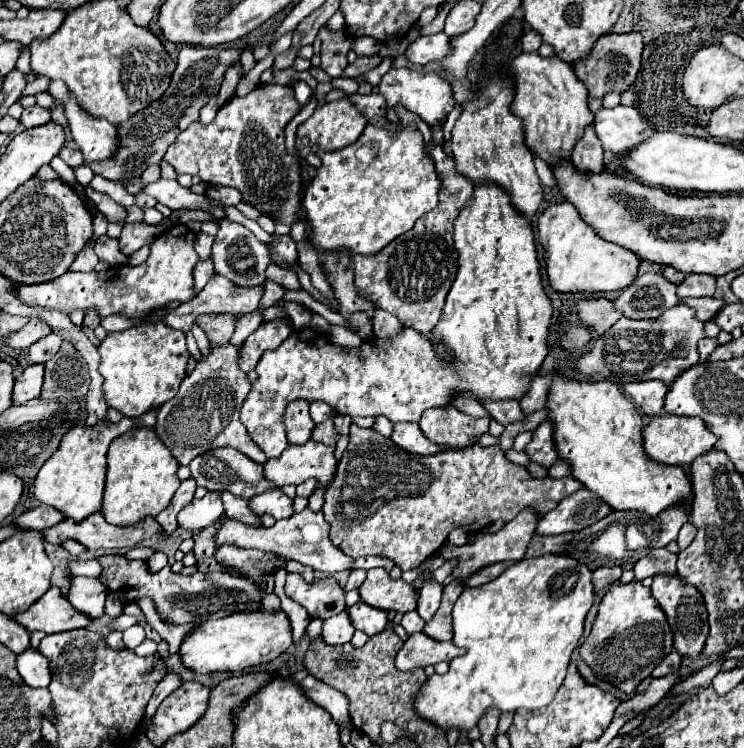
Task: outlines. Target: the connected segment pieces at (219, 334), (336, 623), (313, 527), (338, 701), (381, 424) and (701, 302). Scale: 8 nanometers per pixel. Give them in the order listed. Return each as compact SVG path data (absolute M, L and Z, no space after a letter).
M202 314L196 318L196 324L206 332L210 344L214 342L228 342L234 334L236 316L232 314Z
M342 610L340 614L328 618L324 622L324 628L322 628L322 638L324 638L326 644L344 644L344 642L350 642L352 634L354 634L354 626L352 626L350 616L348 616L346 610Z
M304 510L300 514L292 514L290 518L282 518L278 520L272 528L266 526L246 526L244 522L238 522L234 518L224 516L220 520L220 526L216 528L216 546L224 546L224 544L234 544L240 548L258 548L264 552L272 552L280 558L286 560L298 560L304 566L310 566L312 570L320 570L324 574L336 574L340 570L348 570L352 564L352 558L342 554L342 550L338 550L329 538L330 525L324 520L322 512L312 512L312 510Z
M306 676L300 682L300 688L304 690L304 694L314 704L318 704L320 708L328 710L330 716L336 720L336 724L340 728L344 728L348 732L354 730L354 726L350 722L350 712L348 712L348 698L340 690L336 690L336 688L324 684L324 682L320 682L320 680L312 678L312 676Z
M380 414L380 416L376 416L376 418L374 418L374 426L372 426L372 428L374 428L376 432L380 432L382 436L390 438L390 436L392 436L392 426L394 426L394 424L392 424L386 416L382 416L382 414Z
M684 298L682 302L686 306L690 306L702 322L712 320L716 316L716 312L724 306L724 302L718 298Z

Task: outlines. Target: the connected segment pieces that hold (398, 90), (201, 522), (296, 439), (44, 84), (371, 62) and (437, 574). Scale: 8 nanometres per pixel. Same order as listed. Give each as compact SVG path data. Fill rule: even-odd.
M390 68L378 84L378 94L386 98L388 108L396 108L398 104L402 104L410 112L418 114L426 124L436 124L440 118L444 118L454 108L452 98L450 98L452 96L450 84L446 84L442 76L418 74L410 68Z
M208 492L202 500L192 500L182 514L178 514L178 524L196 532L206 526L212 526L218 518L224 516L224 506L220 492Z
M294 400L286 406L284 412L284 426L288 440L292 444L302 444L312 438L314 420L308 414L308 402L306 400Z
M39 76L33 82L28 83L26 88L22 91L22 96L36 95L39 92L48 90L50 79L46 76Z
M376 54L376 56L360 56L356 62L348 64L348 68L346 68L346 72L342 76L356 78L360 74L366 74L366 72L374 70L376 66L380 66L380 62L382 62L382 56L380 54Z
M454 558L448 561L445 561L445 563L438 568L438 570L435 570L432 573L432 578L436 580L438 583L442 583L445 578L452 572L452 570L457 566L458 564L458 558Z

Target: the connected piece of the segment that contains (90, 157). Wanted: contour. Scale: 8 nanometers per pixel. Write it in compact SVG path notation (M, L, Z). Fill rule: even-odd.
M54 80L54 82L50 84L50 90L48 90L48 92L50 92L54 98L60 98L62 104L66 106L66 118L68 118L68 124L70 124L70 130L72 130L72 138L74 138L74 142L80 146L85 160L84 165L74 170L75 178L81 186L87 186L94 176L89 164L92 164L92 162L100 162L100 160L108 160L108 158L112 158L112 156L118 152L118 148L120 148L118 132L116 132L116 128L114 128L110 122L88 116L88 114L76 104L76 100L68 94L68 88L66 88L64 82Z

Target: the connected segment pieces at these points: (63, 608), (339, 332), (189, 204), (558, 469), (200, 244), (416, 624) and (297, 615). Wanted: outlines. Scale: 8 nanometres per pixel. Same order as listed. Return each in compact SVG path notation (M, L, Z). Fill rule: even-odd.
M50 586L50 590L28 610L24 610L22 614L14 614L14 620L22 624L28 632L42 630L46 634L86 628L90 624L86 616L82 616L70 606L70 602L56 586Z
M330 326L328 336L330 336L330 340L334 344L340 344L340 346L356 348L356 346L362 344L362 338L356 332L352 332L350 328L346 328L346 326Z
M160 178L154 184L148 184L146 188L142 188L142 192L154 196L160 204L168 206L170 210L182 210L182 208L196 208L196 210L204 210L210 212L214 208L212 198L208 194L192 194L190 188L180 186L176 180L164 180Z
M561 459L548 469L548 475L552 478L563 478L571 475L569 464Z
M198 232L196 234L196 252L198 252L199 258L210 258L212 244L214 244L214 238L212 236L208 236L204 232Z
M406 612L400 624L404 626L404 630L406 630L408 634L422 632L422 628L424 628L424 620L420 618L420 614L418 614L418 612Z
M280 598L282 600L282 610L290 616L290 624L292 624L292 636L294 636L294 642L298 642L306 630L306 626L310 624L310 616L306 612L304 606L296 604L294 600L290 598Z

